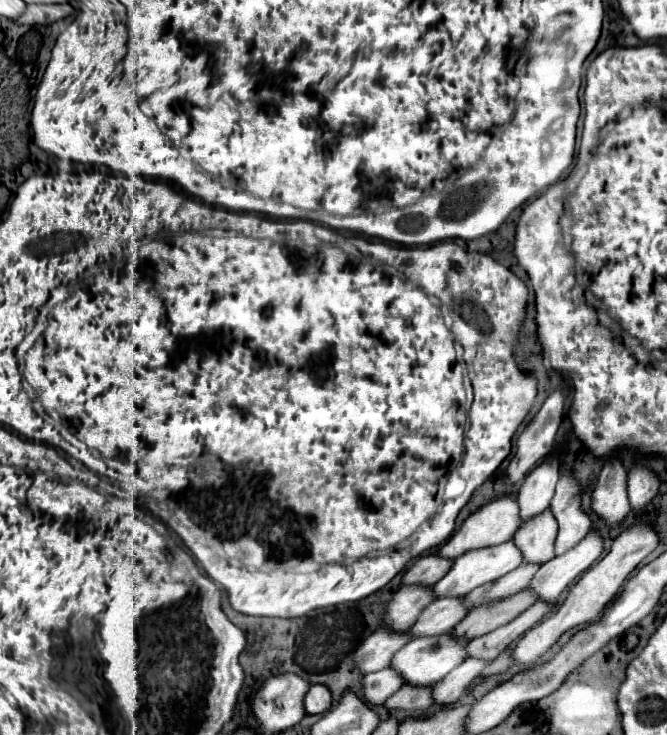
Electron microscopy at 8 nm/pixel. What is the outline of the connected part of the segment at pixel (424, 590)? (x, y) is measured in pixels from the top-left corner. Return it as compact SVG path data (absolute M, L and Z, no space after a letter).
M406 584L402 586L388 604L386 628L408 630L420 616L420 612L434 602L434 592L430 586Z

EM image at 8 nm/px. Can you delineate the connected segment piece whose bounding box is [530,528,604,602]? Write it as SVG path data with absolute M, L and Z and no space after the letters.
M590 528L590 532L584 536L584 540L580 540L580 544L576 544L562 556L554 556L548 564L544 564L532 578L530 588L538 594L538 598L556 602L560 594L580 574L584 574L590 566L596 564L602 552L604 552L604 538L596 528Z

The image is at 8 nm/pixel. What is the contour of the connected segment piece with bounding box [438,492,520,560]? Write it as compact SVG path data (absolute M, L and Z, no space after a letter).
M516 492L512 494L500 494L496 496L492 502L484 504L482 508L478 508L474 514L470 514L462 526L458 528L458 532L454 536L450 536L442 546L440 546L440 556L456 560L458 556L462 556L466 550L472 548L484 548L484 546L494 546L500 544L504 540L510 540L516 532L516 528L520 526L520 506L518 506L518 496Z

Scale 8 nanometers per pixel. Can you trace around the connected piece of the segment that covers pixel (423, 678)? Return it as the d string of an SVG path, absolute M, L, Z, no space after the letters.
M452 632L414 638L400 652L396 652L390 666L396 668L410 684L416 684L416 686L434 684L434 682L442 680L452 668L456 668L458 664L462 664L466 660L466 656L468 656L466 646L468 644L470 644L470 640L466 640L466 636L452 636Z

